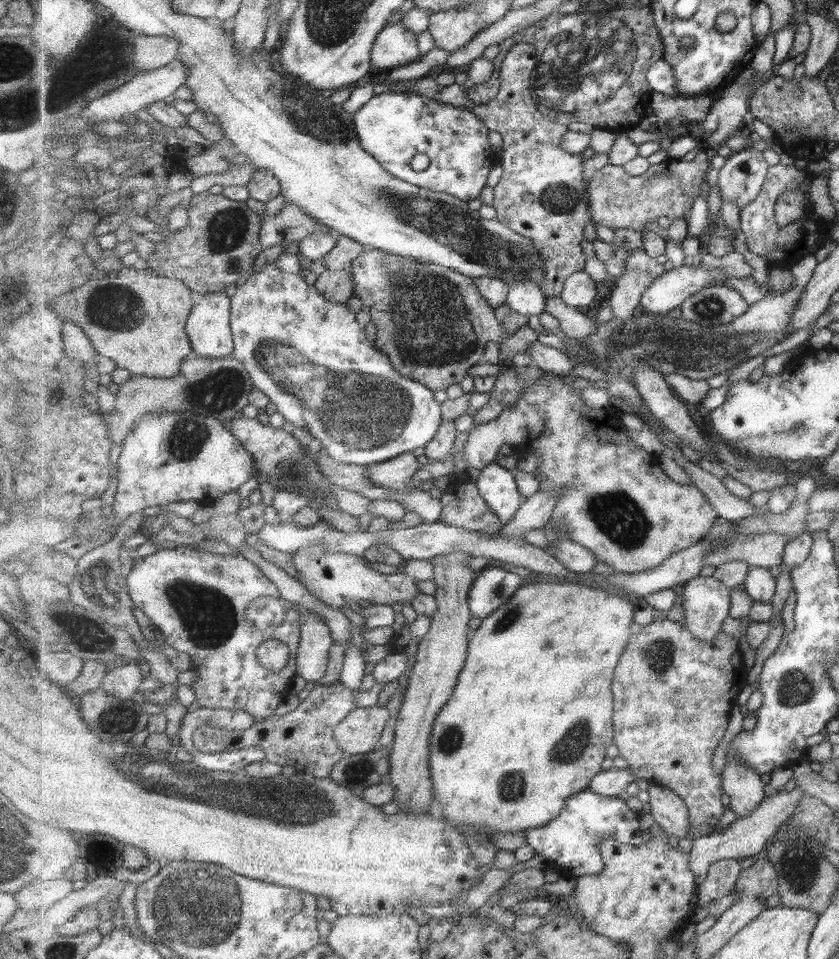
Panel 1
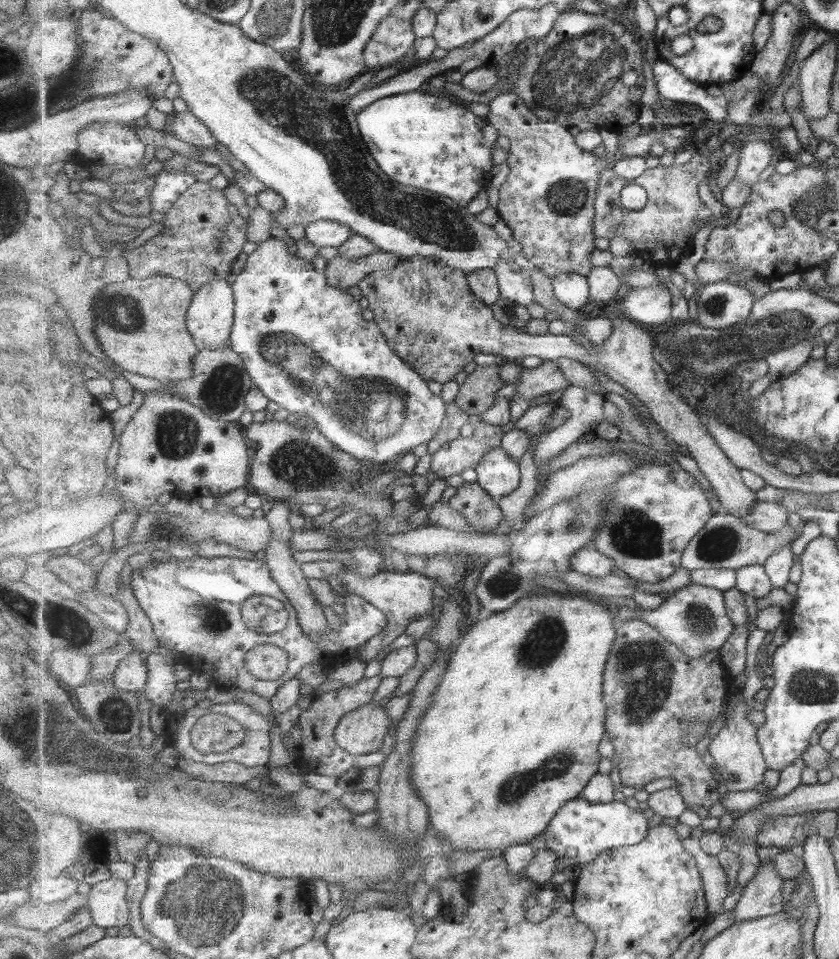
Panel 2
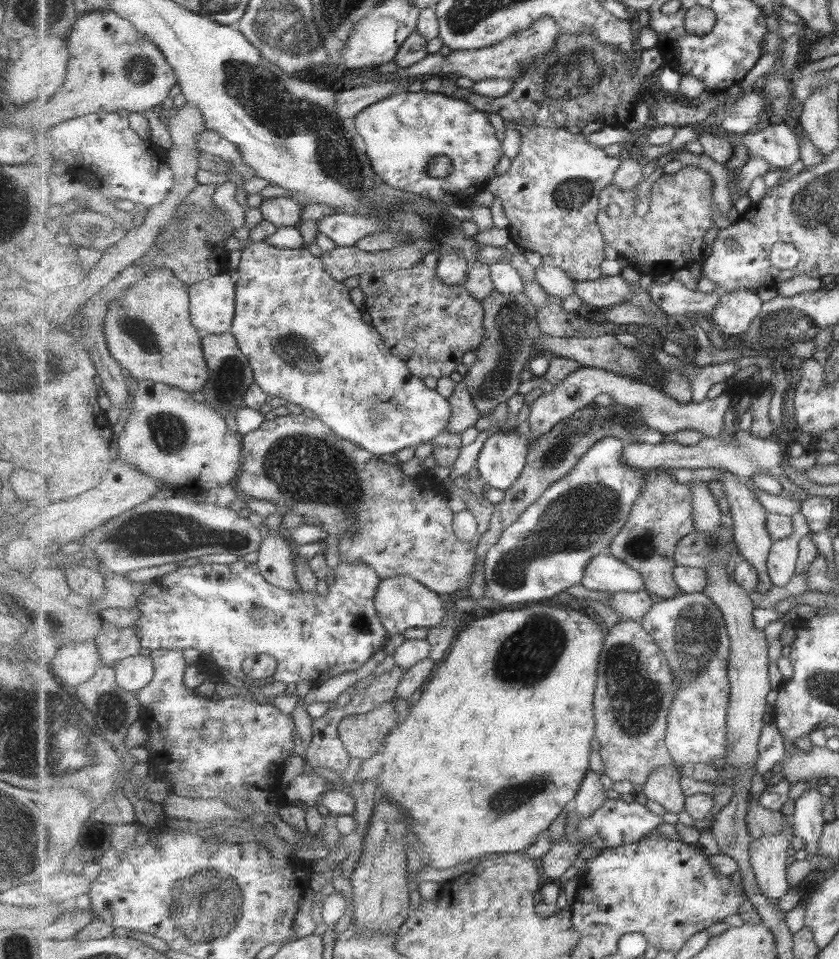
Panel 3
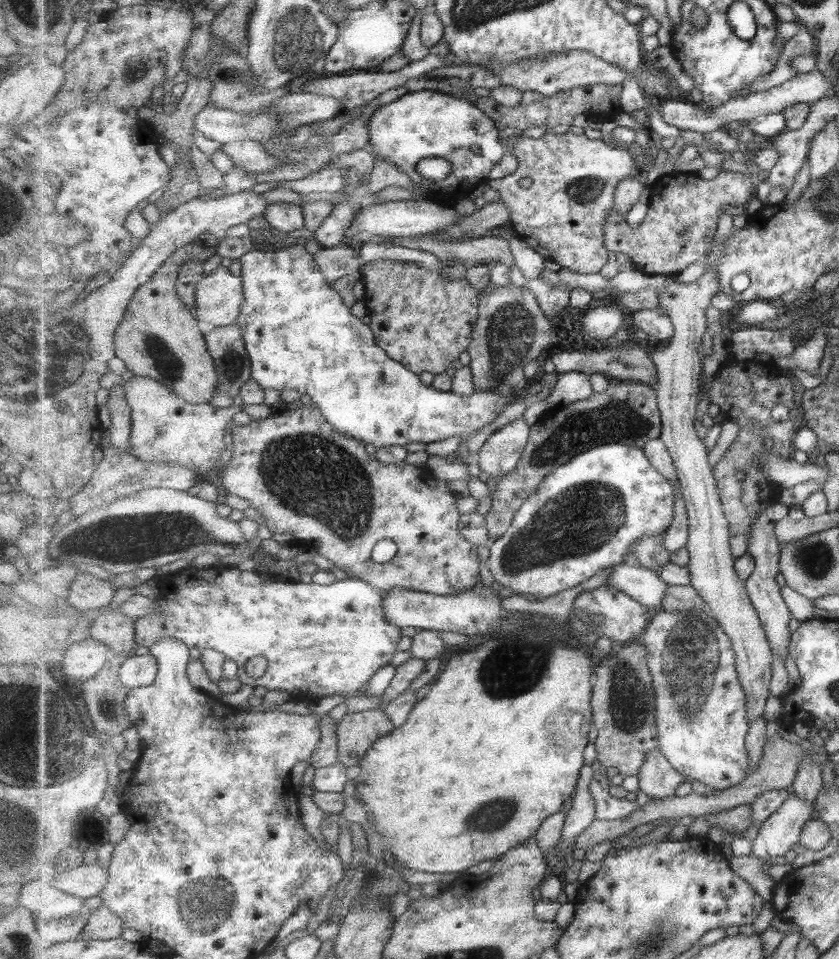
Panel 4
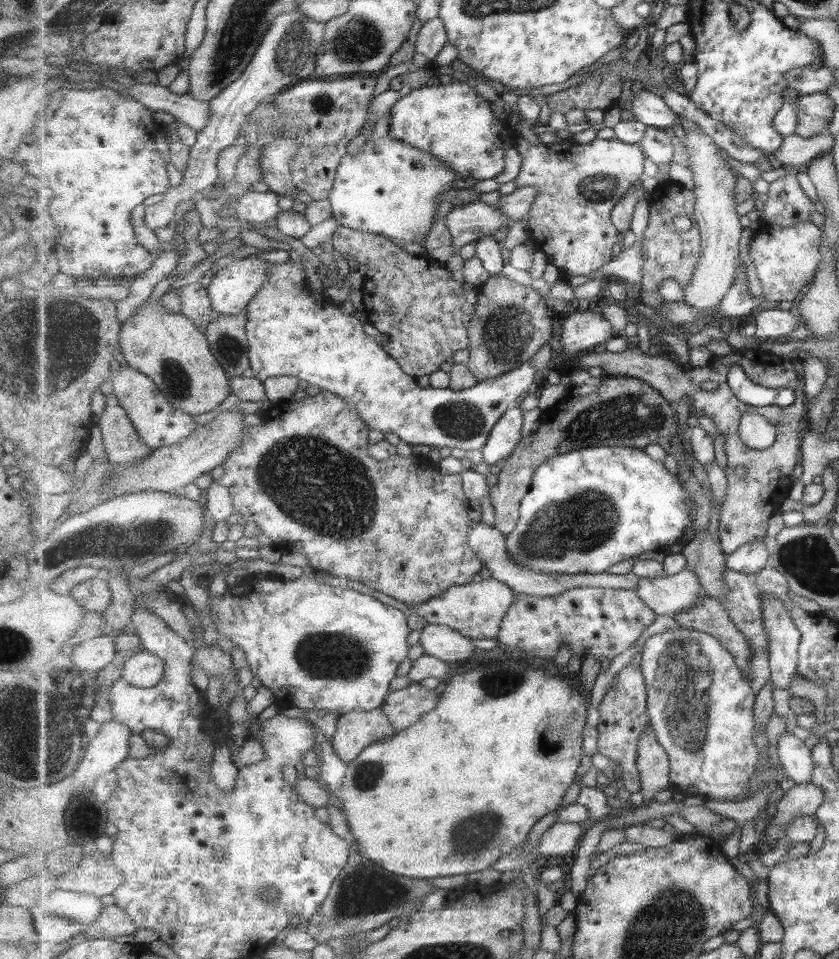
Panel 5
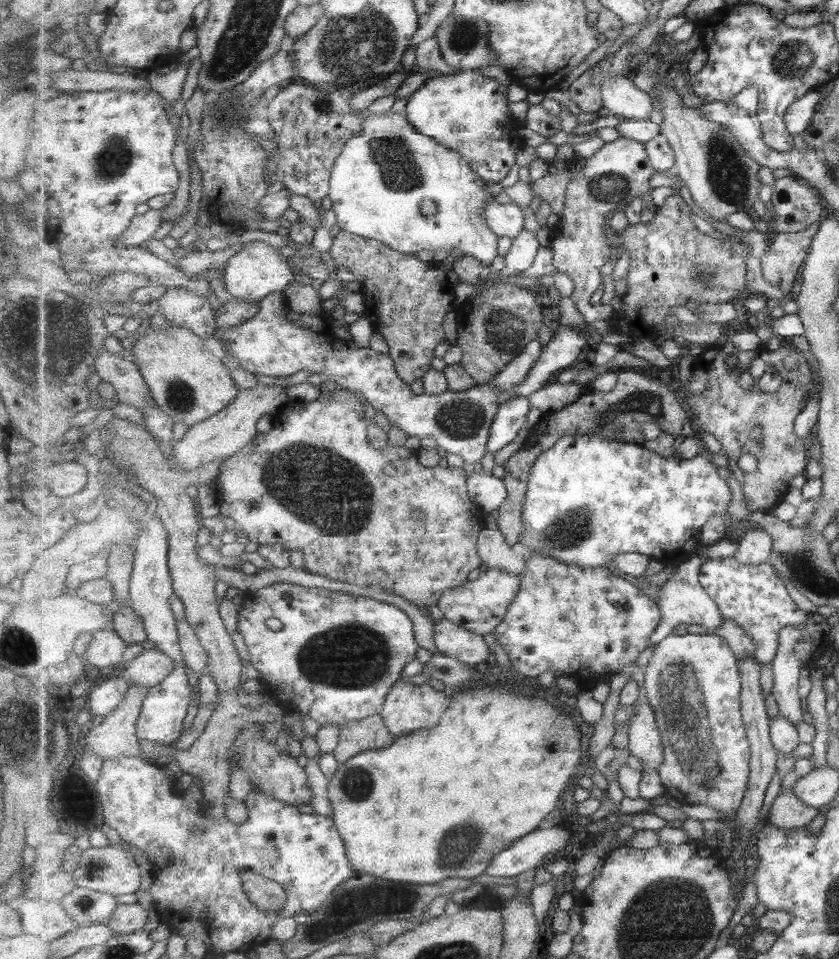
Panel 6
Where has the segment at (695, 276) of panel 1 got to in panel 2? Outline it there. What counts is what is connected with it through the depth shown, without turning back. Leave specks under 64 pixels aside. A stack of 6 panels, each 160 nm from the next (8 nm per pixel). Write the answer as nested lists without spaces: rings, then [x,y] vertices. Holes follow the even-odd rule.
[[[649,286],[624,294],[624,313],[627,318],[648,329],[659,329],[672,322],[673,298],[665,286]]]

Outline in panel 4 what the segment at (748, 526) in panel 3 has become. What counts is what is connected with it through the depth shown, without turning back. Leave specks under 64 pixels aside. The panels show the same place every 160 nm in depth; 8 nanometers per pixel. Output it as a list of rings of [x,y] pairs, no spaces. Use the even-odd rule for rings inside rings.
[[[785,501],[764,508],[756,516],[748,532],[748,553],[755,559],[756,569],[753,571],[751,578],[746,581],[746,587],[753,601],[753,606],[757,609],[765,634],[768,636],[773,654],[775,657],[781,657],[782,659],[790,655],[789,646],[791,646],[792,636],[794,634],[791,634],[791,630],[789,630],[789,620],[793,619],[791,609],[788,608],[786,600],[782,595],[780,558],[783,544],[777,538],[776,526],[777,522],[787,517],[789,509]]]

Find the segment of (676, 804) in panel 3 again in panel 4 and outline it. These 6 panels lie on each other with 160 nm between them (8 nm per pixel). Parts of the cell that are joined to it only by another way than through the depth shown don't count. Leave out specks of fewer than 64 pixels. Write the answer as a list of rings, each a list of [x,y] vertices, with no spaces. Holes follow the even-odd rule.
[[[661,750],[649,752],[646,763],[637,776],[640,790],[650,799],[661,799],[675,796],[677,788],[687,777],[669,762]]]

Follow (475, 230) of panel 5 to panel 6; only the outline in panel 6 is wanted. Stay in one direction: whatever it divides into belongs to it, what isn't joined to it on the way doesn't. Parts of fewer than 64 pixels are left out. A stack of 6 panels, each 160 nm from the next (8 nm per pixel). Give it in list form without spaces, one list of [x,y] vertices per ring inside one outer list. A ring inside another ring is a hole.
[[[491,200],[487,202],[483,213],[485,213],[489,228],[492,228],[497,236],[507,236],[514,240],[524,231],[527,212],[513,201],[509,204],[499,204],[497,200]]]

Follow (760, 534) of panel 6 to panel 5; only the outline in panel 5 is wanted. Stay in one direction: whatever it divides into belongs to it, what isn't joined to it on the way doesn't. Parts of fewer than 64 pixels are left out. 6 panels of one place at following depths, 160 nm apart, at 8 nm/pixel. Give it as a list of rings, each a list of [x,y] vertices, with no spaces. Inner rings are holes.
[[[760,540],[727,555],[728,568],[743,574],[755,574],[769,566],[769,557],[767,541]]]

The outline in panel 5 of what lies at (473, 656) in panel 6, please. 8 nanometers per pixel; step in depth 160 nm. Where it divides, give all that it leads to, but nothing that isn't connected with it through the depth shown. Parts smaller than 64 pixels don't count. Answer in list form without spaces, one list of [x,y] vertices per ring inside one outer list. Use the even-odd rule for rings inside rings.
[[[426,625],[420,636],[420,646],[426,655],[445,662],[467,660],[475,650],[469,637],[445,625]]]

